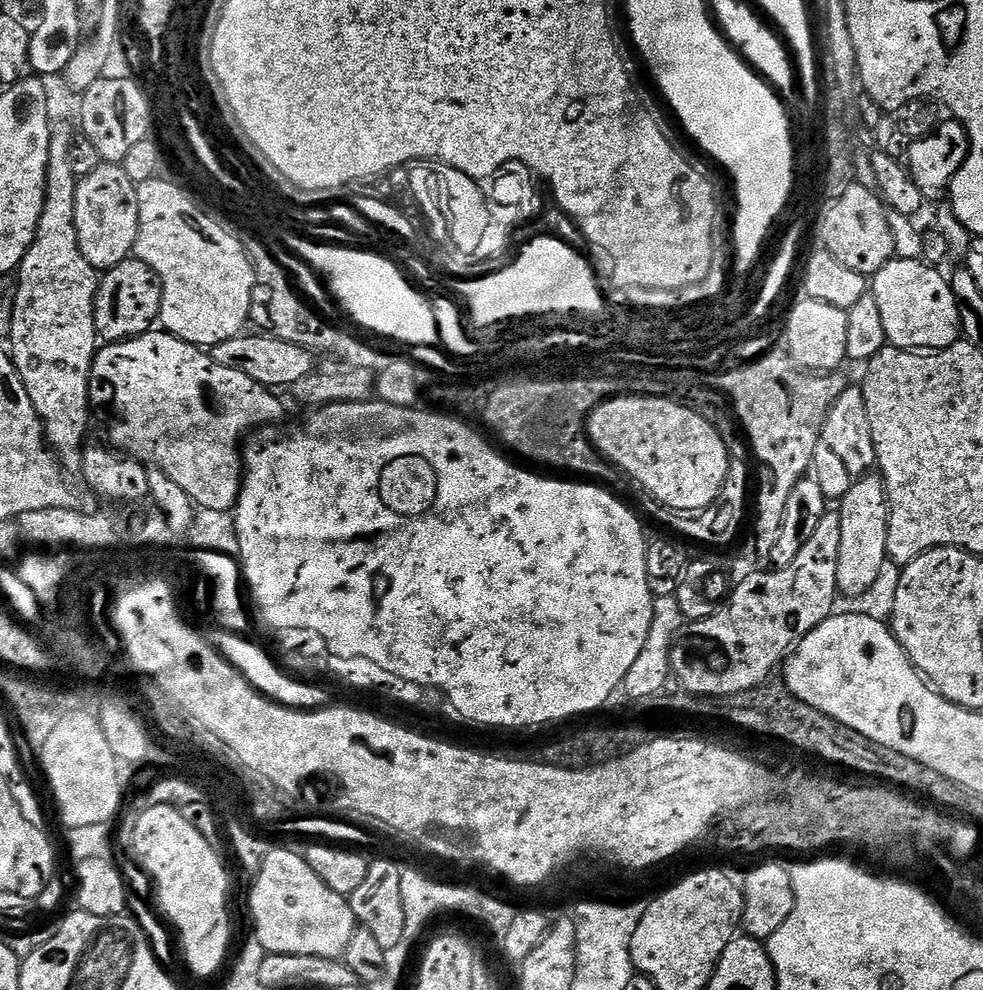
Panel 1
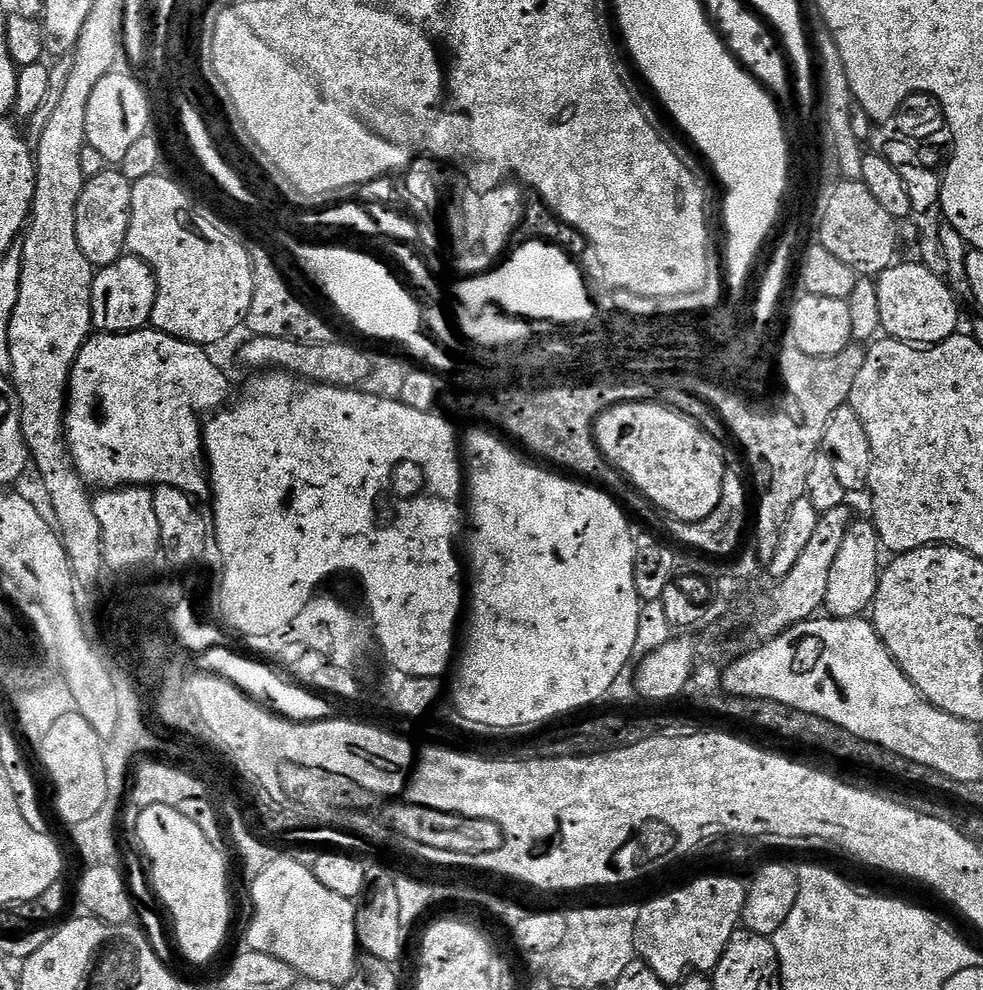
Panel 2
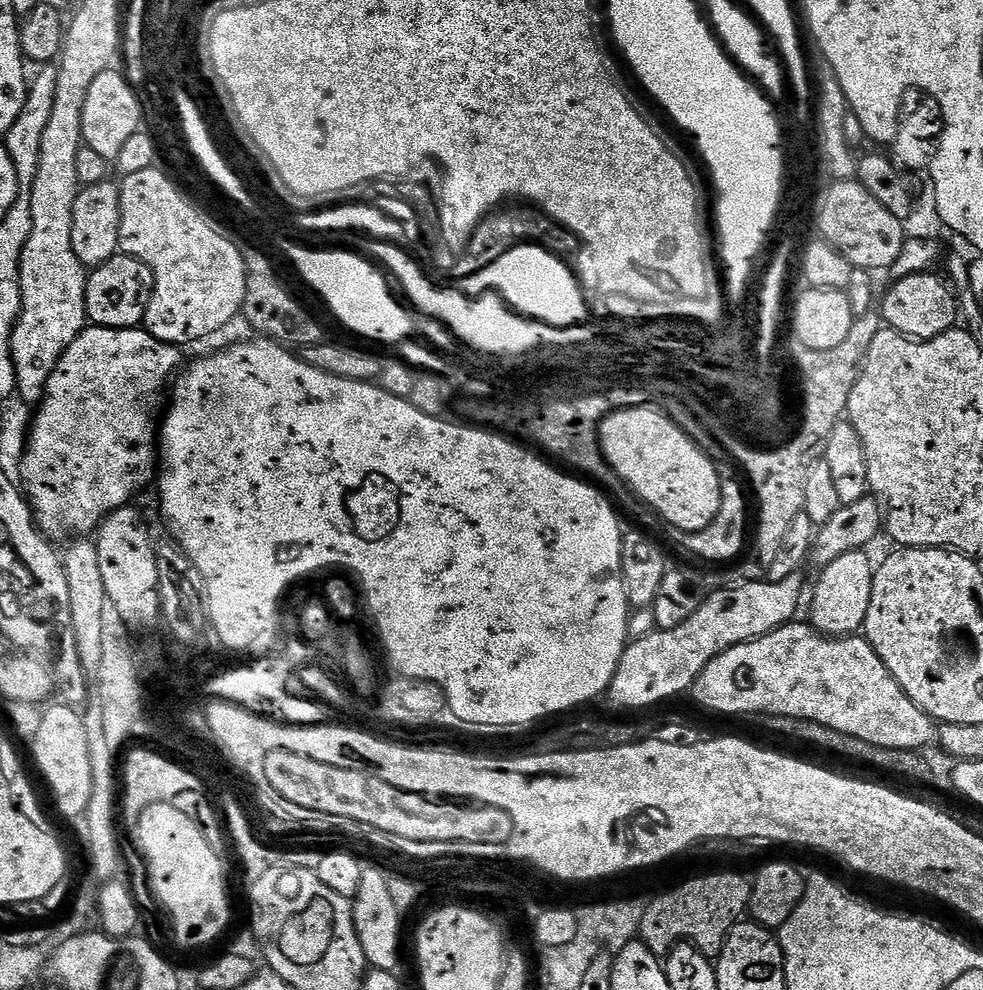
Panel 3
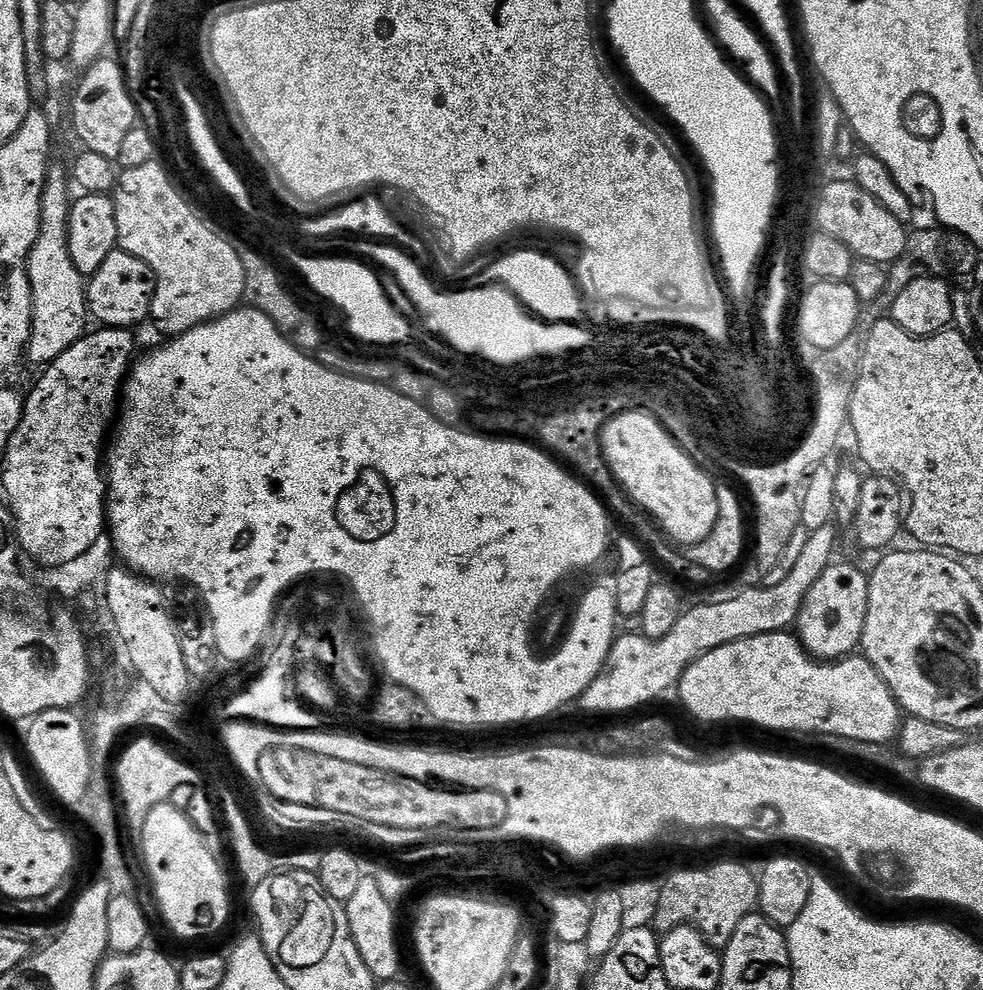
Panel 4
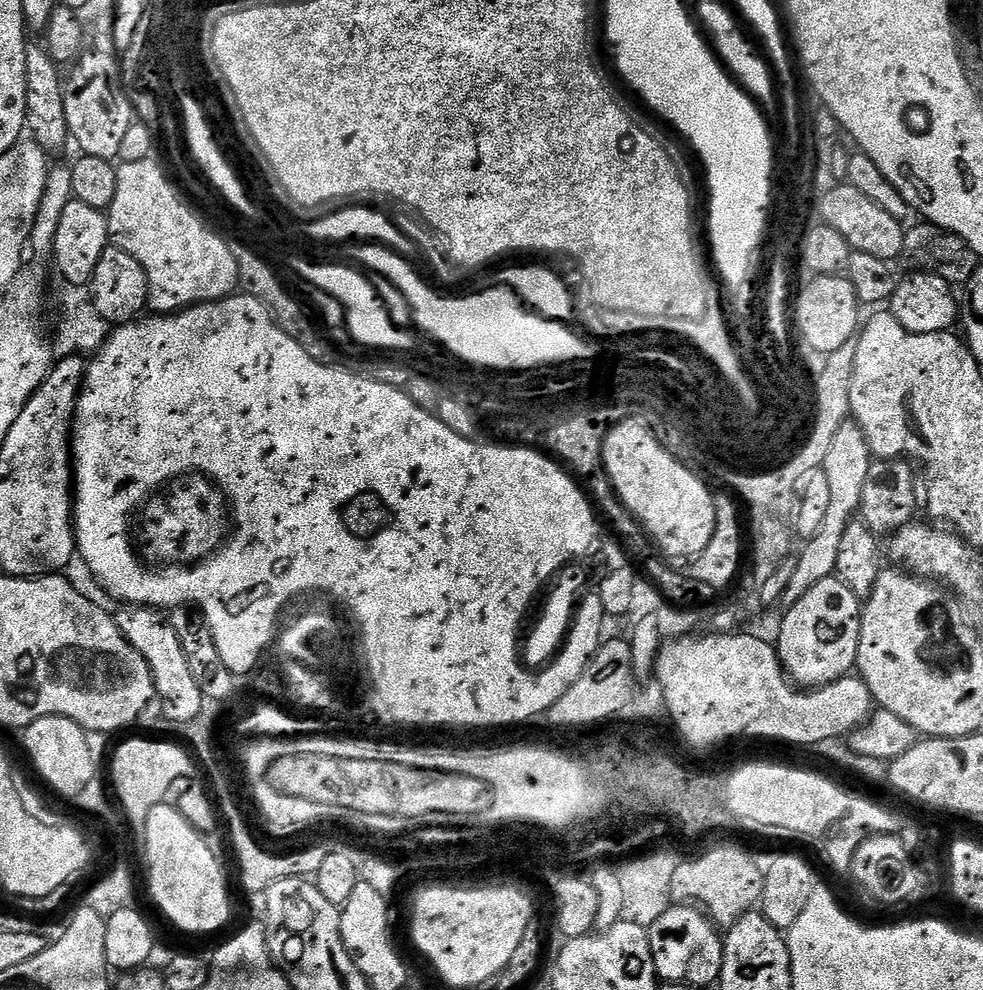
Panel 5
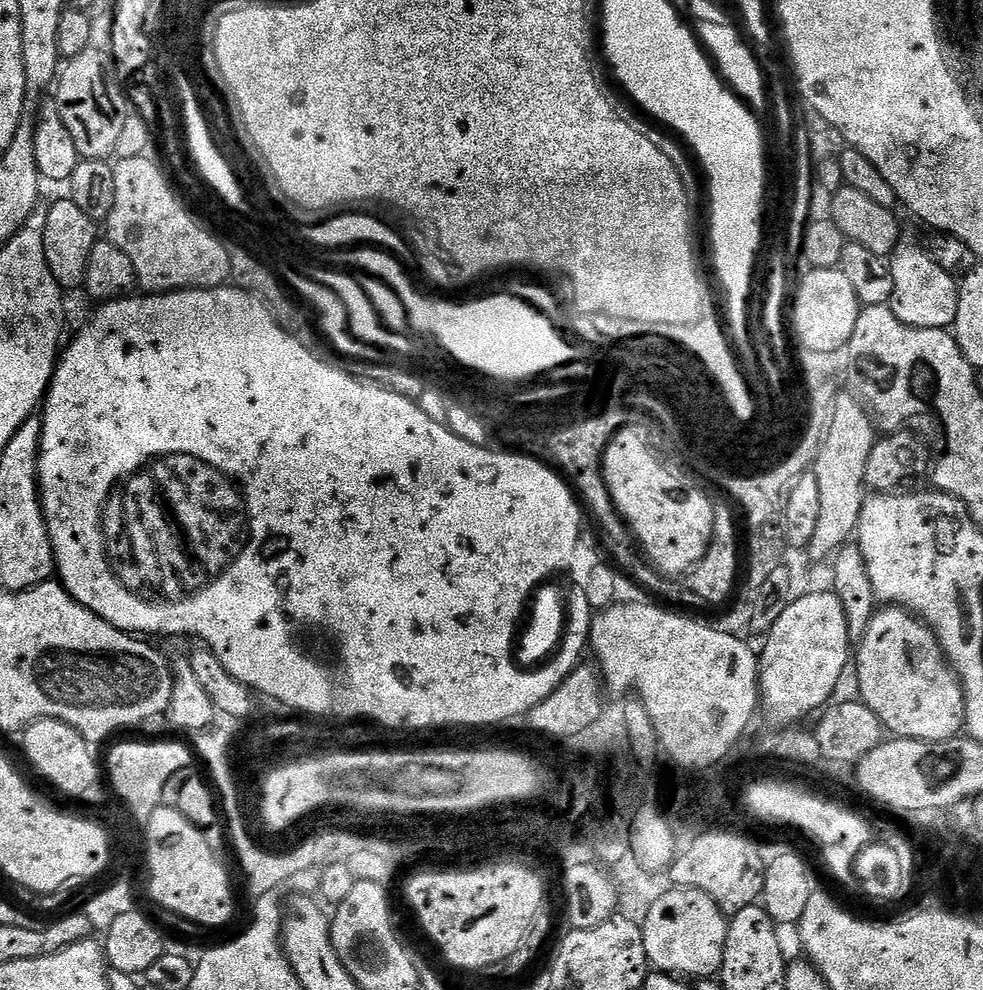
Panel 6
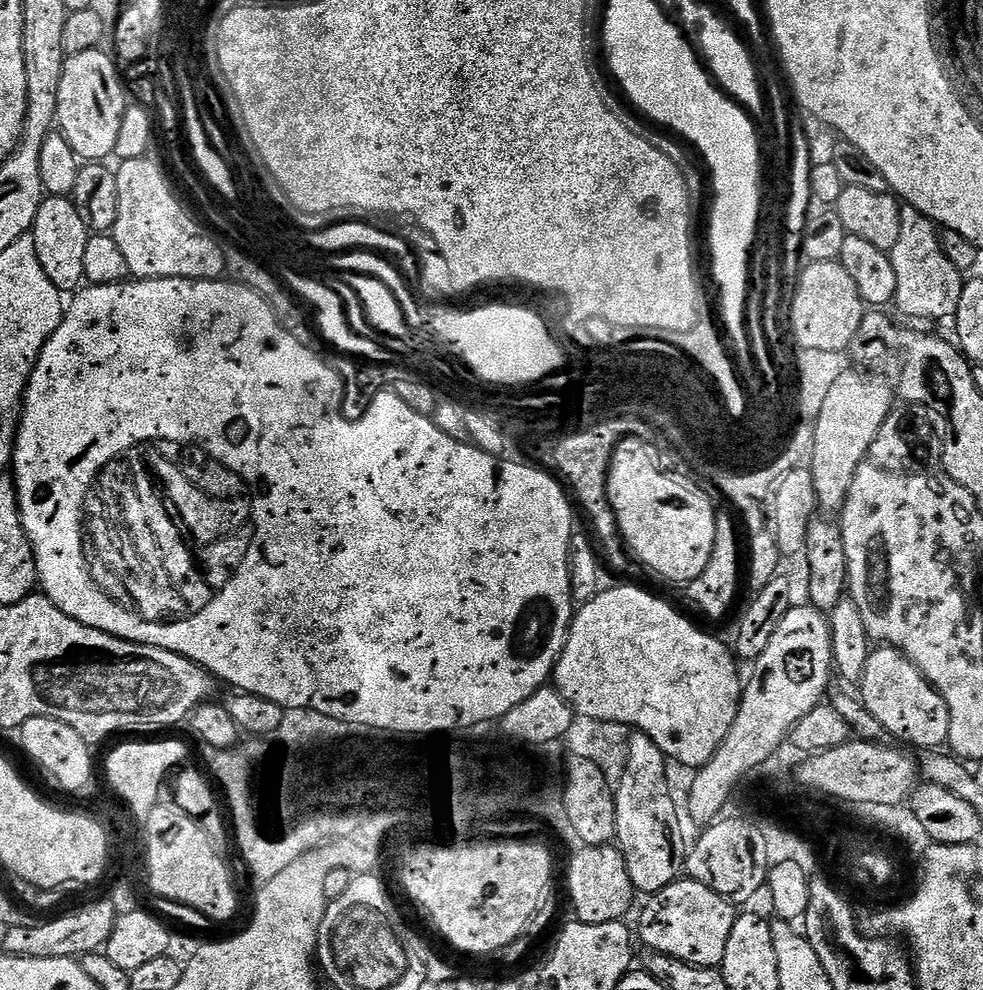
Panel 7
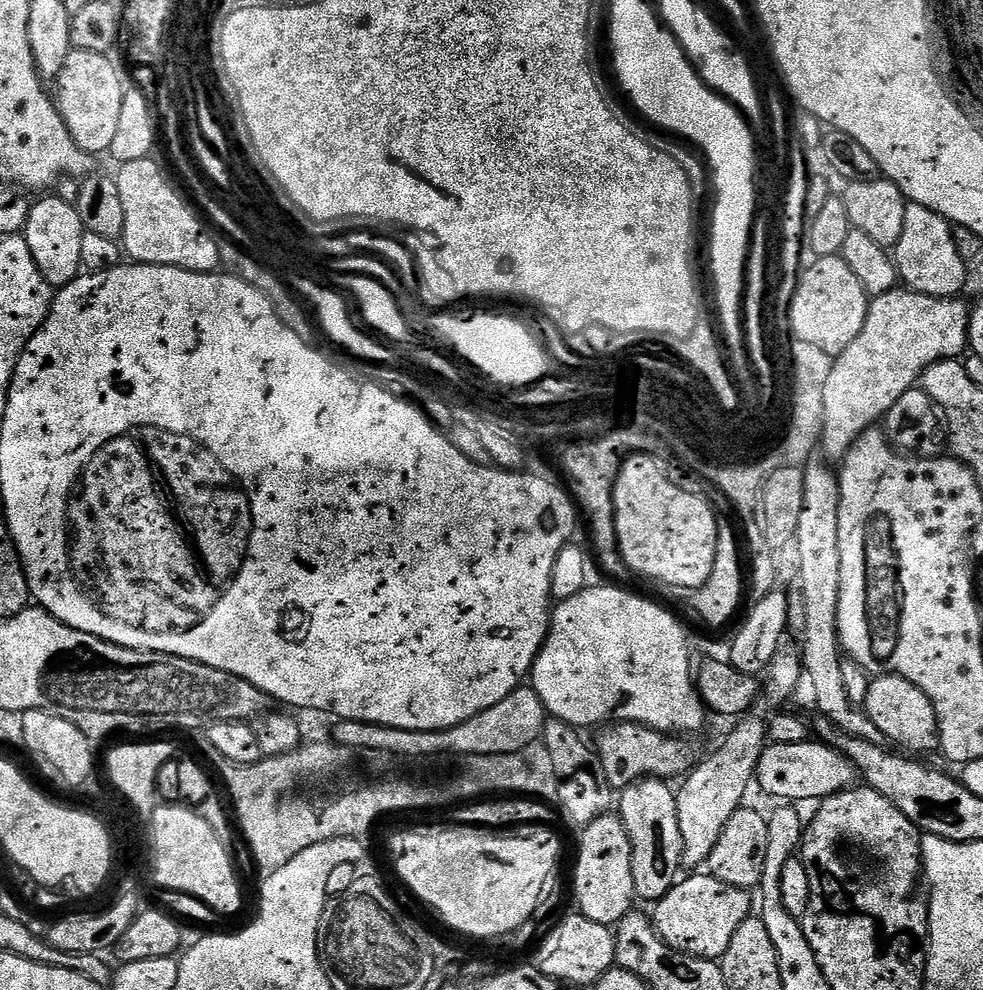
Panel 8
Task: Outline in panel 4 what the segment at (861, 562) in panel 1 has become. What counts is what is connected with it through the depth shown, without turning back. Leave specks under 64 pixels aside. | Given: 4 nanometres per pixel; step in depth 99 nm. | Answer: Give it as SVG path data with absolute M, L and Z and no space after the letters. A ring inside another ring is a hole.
M829 564L822 578L810 586L810 594L806 594L796 616L794 628L808 655L821 662L843 660L853 655L859 649L862 630L866 626L867 605L866 572L852 564Z

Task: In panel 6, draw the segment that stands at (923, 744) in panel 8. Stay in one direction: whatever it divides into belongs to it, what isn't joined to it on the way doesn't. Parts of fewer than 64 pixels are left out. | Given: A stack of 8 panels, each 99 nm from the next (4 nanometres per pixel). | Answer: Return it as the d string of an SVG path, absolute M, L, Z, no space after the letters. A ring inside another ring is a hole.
M881 607L872 616L866 634L858 642L854 652L856 684L860 687L859 699L867 708L874 710L885 729L901 740L925 740L933 744L943 740L955 740L965 731L964 687L955 668L948 662L942 646L931 628L907 608Z

